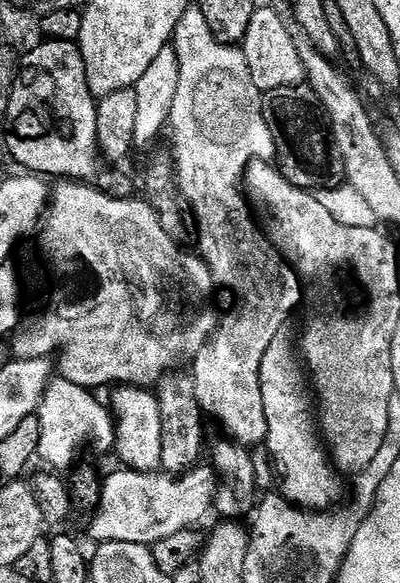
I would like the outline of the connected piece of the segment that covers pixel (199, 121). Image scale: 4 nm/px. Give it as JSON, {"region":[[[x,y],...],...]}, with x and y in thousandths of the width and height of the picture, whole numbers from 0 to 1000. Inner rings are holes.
{"region":[[[508,36],[500,46],[465,39],[433,62],[433,79],[448,94],[450,137],[443,139],[440,170],[423,206],[440,249],[438,283],[468,305],[453,328],[508,328],[508,334],[475,334],[473,340],[610,341],[605,317],[620,283],[635,276],[680,274],[688,262],[683,225],[653,182],[658,156],[638,144],[618,89],[605,79],[553,72],[518,36]]]}

